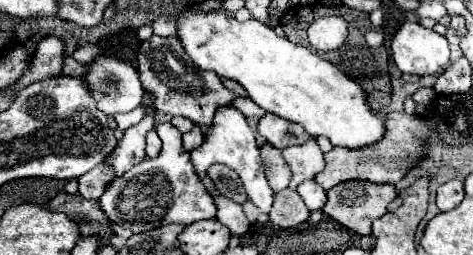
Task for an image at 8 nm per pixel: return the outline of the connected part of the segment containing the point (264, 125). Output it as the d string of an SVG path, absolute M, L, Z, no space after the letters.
M264 114L258 122L258 132L276 148L286 148L292 144L304 144L312 140L312 136L300 126L290 120L282 120L274 114Z

